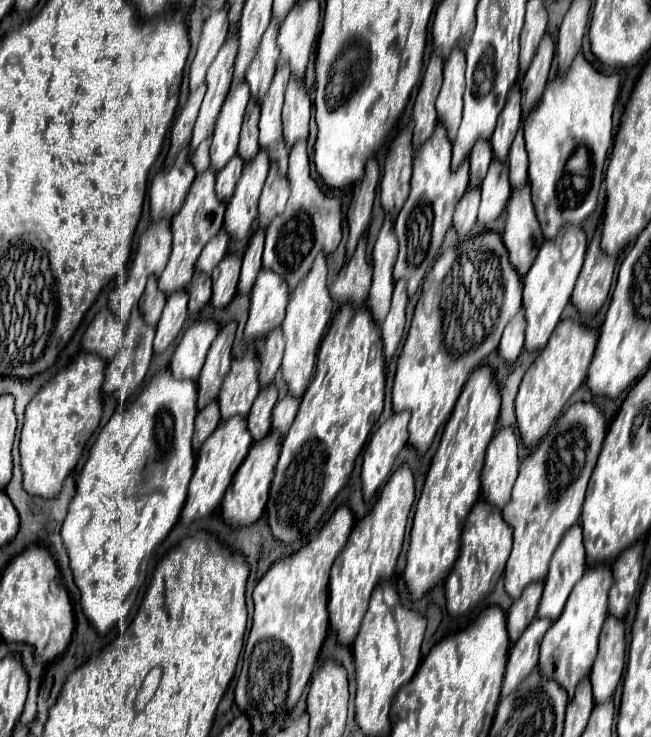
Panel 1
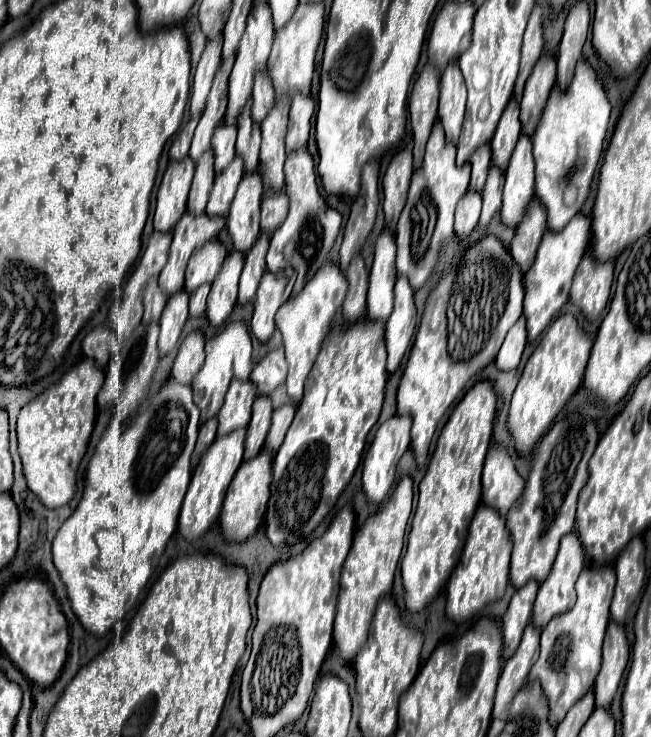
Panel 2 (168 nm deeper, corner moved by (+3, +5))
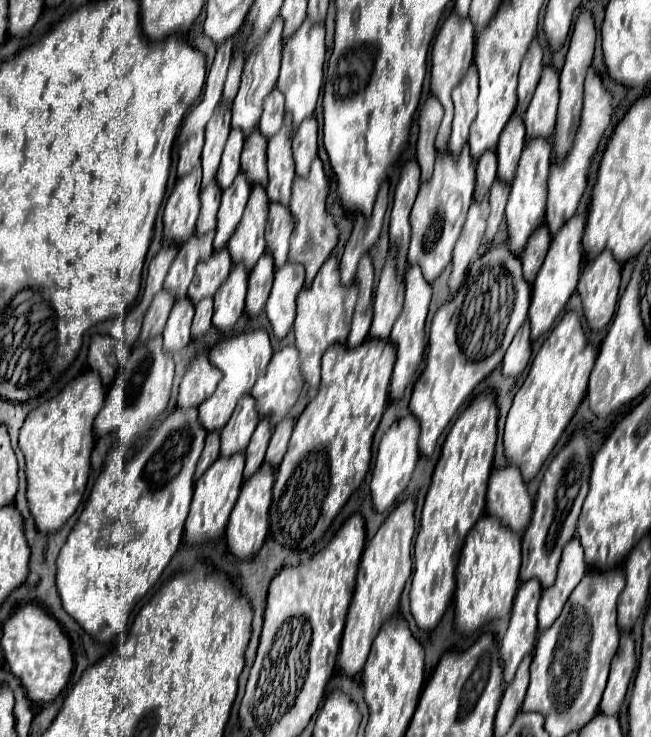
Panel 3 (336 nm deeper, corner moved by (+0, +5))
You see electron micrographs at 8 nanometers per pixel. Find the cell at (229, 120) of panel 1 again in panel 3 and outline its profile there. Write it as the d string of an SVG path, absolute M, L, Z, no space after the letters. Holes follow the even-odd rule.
M234 128L230 132L230 138L226 142L226 148L224 148L224 154L222 154L222 162L220 162L220 168L218 168L218 174L216 174L216 184L226 190L234 178L240 174L240 152L242 152L242 146L244 146L244 134L242 130Z

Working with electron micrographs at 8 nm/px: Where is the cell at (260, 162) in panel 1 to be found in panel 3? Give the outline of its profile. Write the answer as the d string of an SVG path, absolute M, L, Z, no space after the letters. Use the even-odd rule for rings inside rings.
M252 186L248 206L244 210L242 222L238 224L234 236L228 242L230 256L234 264L242 262L250 272L258 258L264 254L264 228L266 228L266 214L268 214L268 196L264 186Z

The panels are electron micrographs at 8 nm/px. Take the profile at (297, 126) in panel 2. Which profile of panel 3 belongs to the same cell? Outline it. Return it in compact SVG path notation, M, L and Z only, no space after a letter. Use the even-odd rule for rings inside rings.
M298 132L292 140L294 160L296 160L296 174L304 176L310 172L310 164L318 154L318 132Z

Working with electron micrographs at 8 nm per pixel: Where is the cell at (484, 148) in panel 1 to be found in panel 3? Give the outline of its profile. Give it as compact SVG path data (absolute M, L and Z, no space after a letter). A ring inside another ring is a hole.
M488 150L478 160L478 168L476 168L476 192L474 192L476 202L480 202L488 194L494 180L496 180L496 154Z

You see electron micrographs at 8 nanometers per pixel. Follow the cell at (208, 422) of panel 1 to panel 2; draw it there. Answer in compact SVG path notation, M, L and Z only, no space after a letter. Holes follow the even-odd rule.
M209 418L207 422L201 424L199 428L199 438L197 438L197 446L195 446L195 452L193 452L193 464L199 462L201 454L207 450L207 446L215 440L215 434L217 434L217 418Z

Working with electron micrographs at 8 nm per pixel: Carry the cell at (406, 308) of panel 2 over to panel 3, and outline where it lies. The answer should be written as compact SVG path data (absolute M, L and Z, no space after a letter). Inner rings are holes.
M412 266L406 272L404 284L406 284L404 308L402 308L402 314L398 316L398 320L396 320L396 324L392 328L392 334L390 334L390 342L396 348L396 366L394 366L392 384L390 384L390 398L392 400L400 400L404 396L404 390L406 390L410 378L416 374L418 366L424 360L424 350L426 350L426 332L424 332L424 326L426 326L428 306L430 306L430 298L432 298L432 286L422 276L420 266Z

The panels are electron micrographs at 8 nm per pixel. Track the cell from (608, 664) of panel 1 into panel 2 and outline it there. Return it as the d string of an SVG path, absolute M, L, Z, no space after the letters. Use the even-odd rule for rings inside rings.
M609 622L605 642L603 642L603 658L601 658L601 670L595 680L595 706L609 706L619 682L623 678L623 672L629 662L629 642L625 636L625 630L617 622Z

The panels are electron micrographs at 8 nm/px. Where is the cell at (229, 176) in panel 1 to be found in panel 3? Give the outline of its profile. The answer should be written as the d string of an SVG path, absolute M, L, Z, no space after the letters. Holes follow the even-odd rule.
M240 172L238 178L234 180L234 186L226 188L222 194L222 204L218 210L218 226L216 226L216 238L214 238L214 250L222 250L226 248L230 236L234 234L246 202L250 196L250 184L246 180L246 176Z

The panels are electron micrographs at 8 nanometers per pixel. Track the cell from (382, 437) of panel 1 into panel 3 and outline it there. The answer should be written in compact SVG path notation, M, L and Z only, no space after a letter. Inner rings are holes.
M404 416L398 422L394 422L388 432L382 436L380 446L378 446L378 456L376 456L376 464L372 470L372 482L370 482L370 490L372 490L372 502L374 502L374 510L376 512L384 512L388 510L396 498L404 492L404 488L408 486L412 472L416 468L418 462L418 436L420 436L420 424L414 416Z

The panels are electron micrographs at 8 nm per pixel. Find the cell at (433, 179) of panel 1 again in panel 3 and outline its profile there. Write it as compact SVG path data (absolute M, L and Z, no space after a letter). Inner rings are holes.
M466 144L460 154L460 160L454 160L450 154L438 152L438 162L434 168L434 176L430 182L420 186L418 198L414 202L410 224L412 224L412 240L408 250L408 262L422 266L428 282L434 282L446 264L452 260L452 248L462 232L468 208L472 204L476 182L476 166Z

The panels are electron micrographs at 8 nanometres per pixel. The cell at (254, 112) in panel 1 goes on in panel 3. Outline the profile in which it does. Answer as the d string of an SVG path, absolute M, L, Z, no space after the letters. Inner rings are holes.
M254 130L242 150L242 172L248 176L250 184L268 184L268 170L266 170L266 138L262 138L260 130Z

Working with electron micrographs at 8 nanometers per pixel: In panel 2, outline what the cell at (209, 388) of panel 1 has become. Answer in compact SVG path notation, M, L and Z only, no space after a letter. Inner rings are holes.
M229 322L217 336L205 342L205 364L193 378L193 392L201 410L201 422L217 416L231 378L247 380L251 372L251 334L243 322Z

